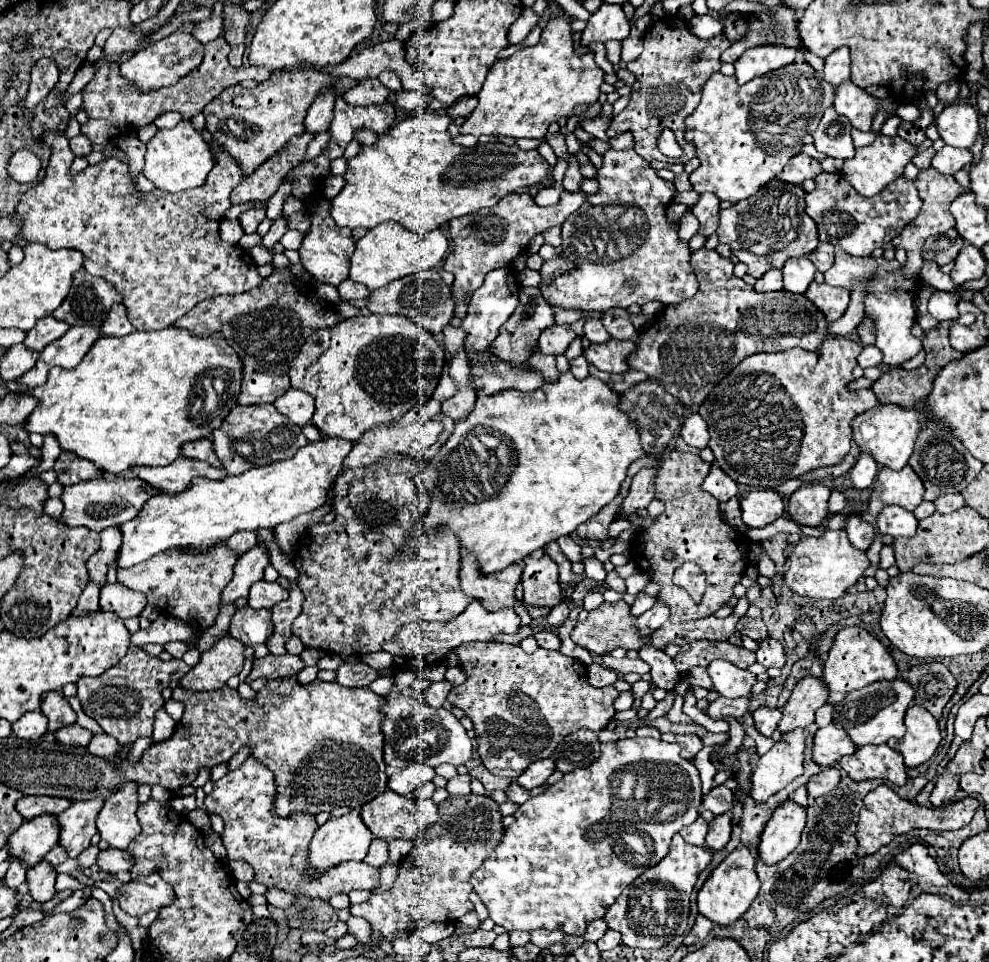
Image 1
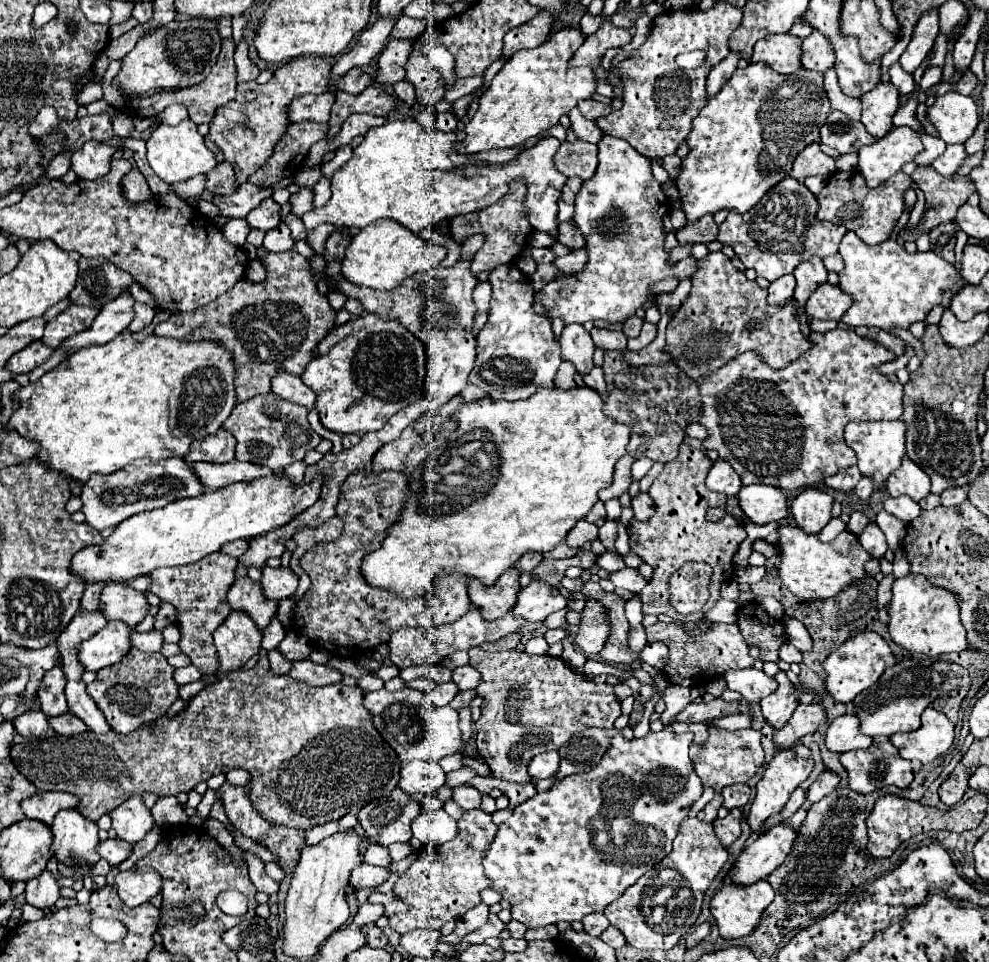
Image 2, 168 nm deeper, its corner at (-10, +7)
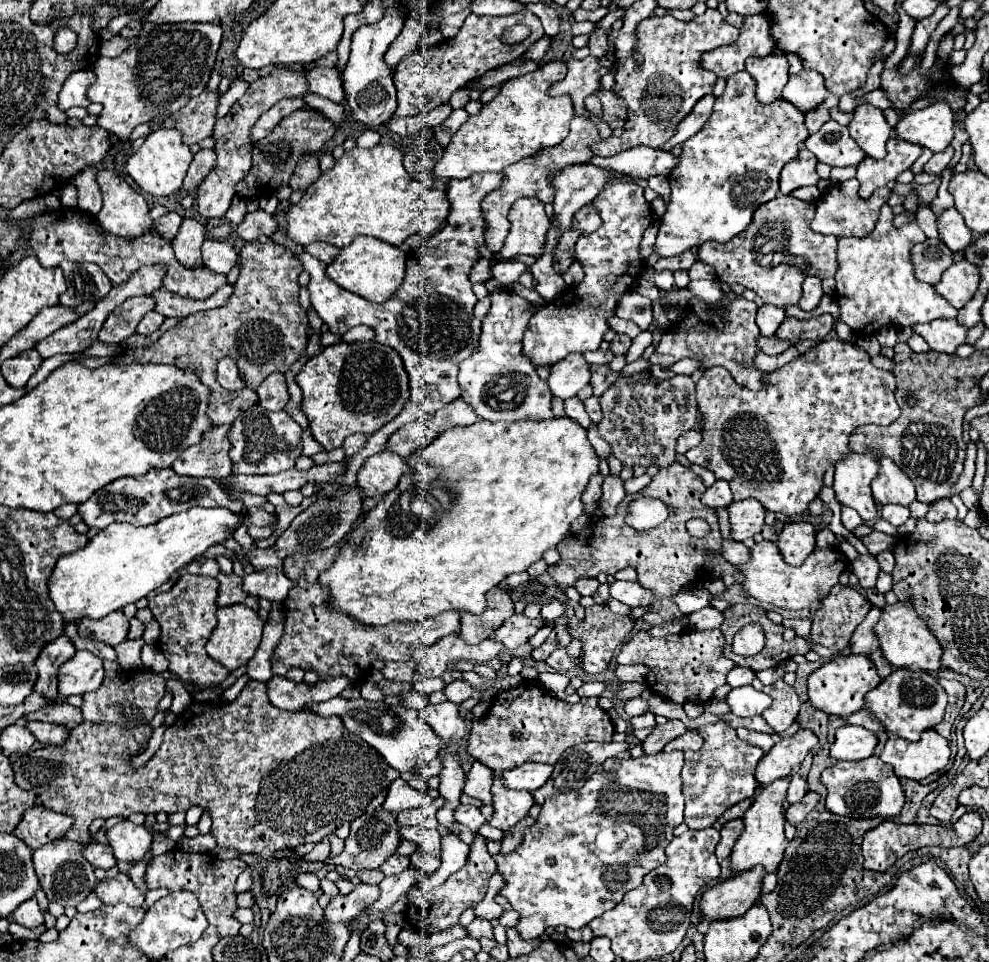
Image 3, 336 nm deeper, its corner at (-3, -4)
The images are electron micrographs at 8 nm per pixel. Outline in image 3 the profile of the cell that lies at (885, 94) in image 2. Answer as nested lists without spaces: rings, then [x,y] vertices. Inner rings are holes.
[[[863,103],[855,109],[849,133],[857,145],[873,159],[883,159],[885,143],[891,137],[891,127],[879,107]]]

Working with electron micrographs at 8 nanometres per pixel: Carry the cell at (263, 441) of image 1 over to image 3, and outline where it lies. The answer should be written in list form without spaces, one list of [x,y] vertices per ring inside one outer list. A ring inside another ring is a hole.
[[[255,405],[249,411],[241,413],[229,431],[231,439],[231,461],[233,473],[245,475],[265,475],[265,473],[281,473],[295,467],[297,457],[301,457],[301,425],[285,411],[263,411],[263,407]]]

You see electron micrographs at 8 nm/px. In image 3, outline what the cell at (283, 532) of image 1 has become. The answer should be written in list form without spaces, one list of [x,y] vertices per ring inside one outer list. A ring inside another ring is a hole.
[[[381,451],[365,461],[357,474],[357,482],[367,497],[379,497],[395,489],[401,475],[408,472],[409,467],[401,455]]]

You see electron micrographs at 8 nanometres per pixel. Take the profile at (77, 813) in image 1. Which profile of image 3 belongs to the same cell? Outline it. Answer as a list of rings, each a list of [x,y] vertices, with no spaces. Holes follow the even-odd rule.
[[[67,837],[57,839],[55,843],[47,843],[47,847],[39,847],[33,851],[33,865],[35,873],[39,877],[41,887],[45,889],[49,901],[57,901],[63,907],[75,907],[79,901],[83,901],[95,887],[95,875],[91,863],[83,859],[83,847],[85,843],[75,843]]]

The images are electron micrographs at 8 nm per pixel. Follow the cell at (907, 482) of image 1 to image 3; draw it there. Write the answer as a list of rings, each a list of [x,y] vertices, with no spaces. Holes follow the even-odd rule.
[[[889,457],[881,459],[881,473],[877,475],[875,483],[871,483],[871,489],[879,505],[887,503],[911,505],[915,501],[913,481]]]

